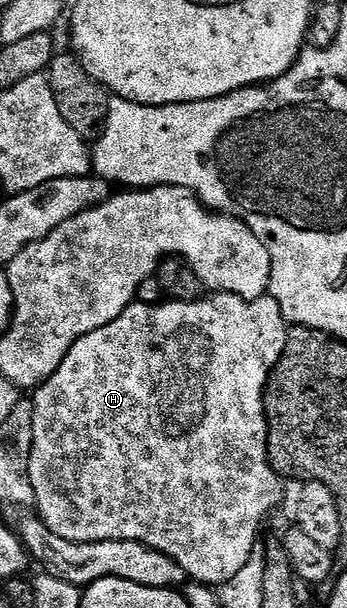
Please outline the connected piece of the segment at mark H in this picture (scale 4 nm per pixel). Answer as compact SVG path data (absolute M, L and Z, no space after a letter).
M212 292L203 298L196 299L195 302L161 300L155 304L149 304L137 300L126 308L126 312L122 312L122 316L118 316L118 320L114 320L110 324L106 324L102 328L98 328L94 332L79 338L62 360L62 364L58 364L54 376L50 376L43 384L36 387L30 398L34 406L34 442L30 450L28 475L36 497L35 513L50 528L50 532L54 532L54 536L62 536L62 540L70 540L71 542L141 542L166 556L170 556L170 560L174 560L180 565L185 575L193 582L219 588L226 580L234 580L235 574L246 565L246 560L250 560L253 548L258 545L259 538L256 537L260 534L260 521L272 509L276 510L281 505L281 498L284 492L282 479L274 472L271 464L268 463L268 422L264 419L264 386L268 383L268 373L276 367L282 352L286 348L289 325L290 323L284 319L284 313L276 298L265 296L246 299L240 295Z

